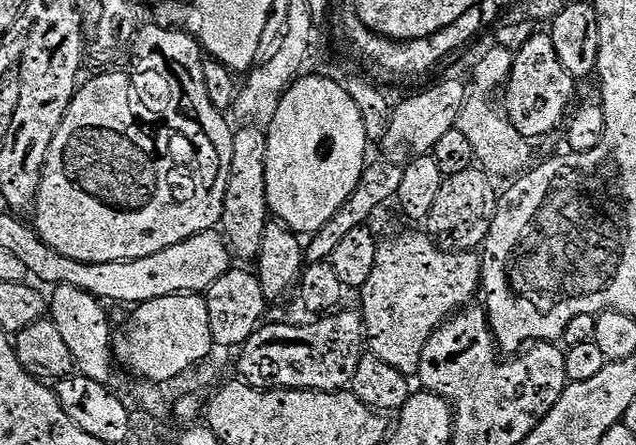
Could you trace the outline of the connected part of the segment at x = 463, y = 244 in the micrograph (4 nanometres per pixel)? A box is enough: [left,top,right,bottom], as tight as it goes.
[425,167,500,251]

